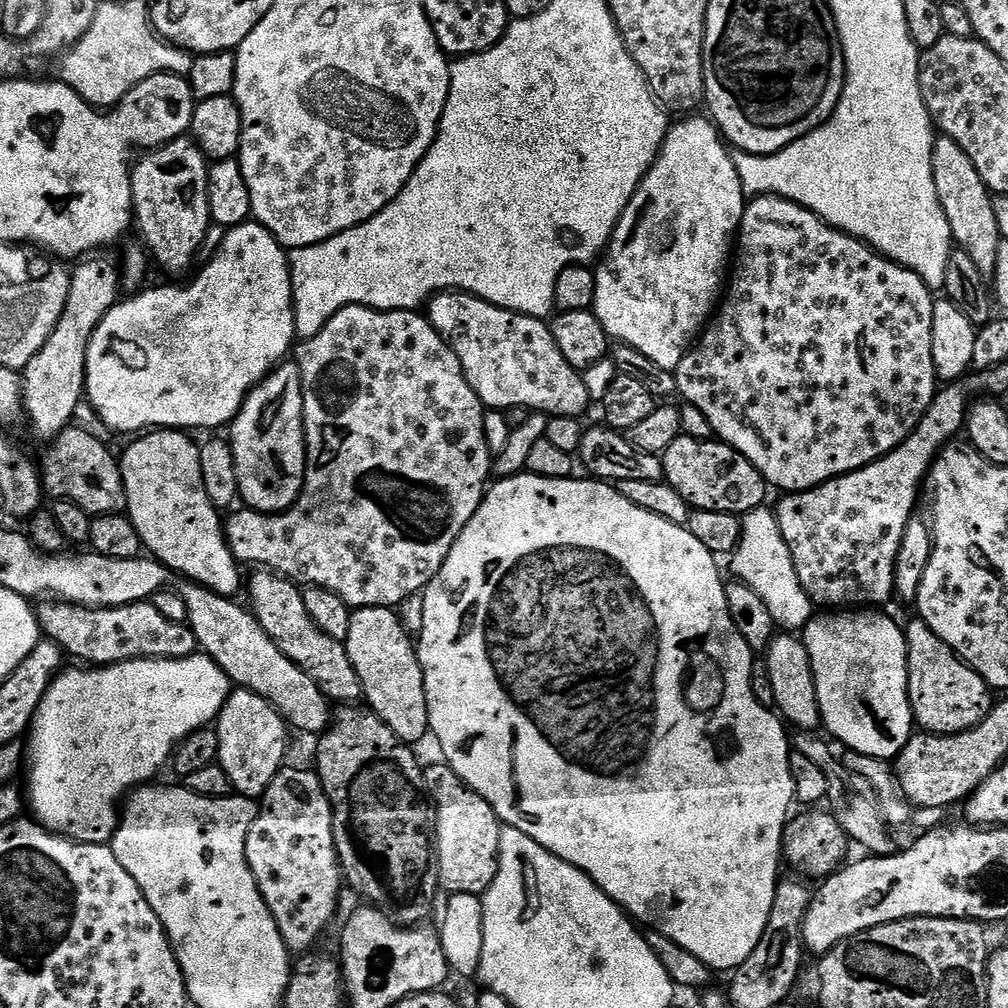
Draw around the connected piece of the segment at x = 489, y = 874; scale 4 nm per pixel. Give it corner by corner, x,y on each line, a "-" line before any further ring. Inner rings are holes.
443,762
424,768
423,787
434,805
436,868
440,872
440,888
448,894
461,892
483,897
498,874
500,819
495,810

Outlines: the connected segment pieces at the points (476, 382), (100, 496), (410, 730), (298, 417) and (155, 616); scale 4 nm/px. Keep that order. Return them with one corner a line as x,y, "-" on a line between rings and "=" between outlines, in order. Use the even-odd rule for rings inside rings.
449,290
431,297
426,305
426,315
434,330
438,330
438,334
448,342
454,354
458,354
458,362
462,362
466,382
470,382
474,394
478,394
485,409
503,410
522,406
532,412
543,412
549,417
580,418
590,407
583,375
574,366
570,366
566,358
562,358
562,350
558,350
558,342
554,342
552,329
543,319
524,316
509,308
499,308
496,304
459,290
=
69,426
47,448
44,464
42,460
42,488
45,493
53,492
53,497
74,502
93,518
125,511
128,499
124,493
120,460
110,456
107,444
86,430
=
357,608
350,618
350,634
346,641
346,647
350,654
350,662
362,682
364,691
363,699
372,713
394,734
399,740
409,746
416,746
416,743
425,735
429,735
428,726
428,703
426,702
426,686
424,685
424,668
420,665
417,645
413,637
404,628
399,615
391,608
=
288,363
277,364
266,379
252,389
230,425
240,500
257,512
287,512
300,497
304,485
304,395
299,363
=
44,602
41,608
35,609
40,631
47,639
54,641
69,657
77,656
77,661
88,666
121,664
127,660
177,660
187,656
195,656
198,652
196,635
187,624
170,622
158,610
154,610
151,602
143,604
127,604
117,608
83,608
77,604
63,602

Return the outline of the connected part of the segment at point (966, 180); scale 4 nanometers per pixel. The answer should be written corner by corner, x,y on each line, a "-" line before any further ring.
937,135
936,145
932,151
934,166
934,186
938,190
938,202
950,222
952,239
955,247
974,261
974,266
986,278
995,277
998,262
998,246
1002,239
998,230
998,218
994,215
994,196
988,191
982,174
974,170
974,162
966,155
966,150
954,142
954,138

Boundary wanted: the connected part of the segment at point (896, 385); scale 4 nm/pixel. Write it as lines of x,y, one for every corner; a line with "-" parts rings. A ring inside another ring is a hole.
758,196
744,205
726,295
694,347
676,367
676,391
681,397
684,395
687,403
698,406
698,410
706,414
713,433
738,454
745,456
773,489
781,488
779,491
784,494
805,492
827,480
845,476
880,460
915,430
938,391
934,354
930,354
933,322
934,296
918,273
881,256
876,249
849,236
847,232
832,228
818,214
806,210
801,204
795,204
793,200
784,200
781,196

